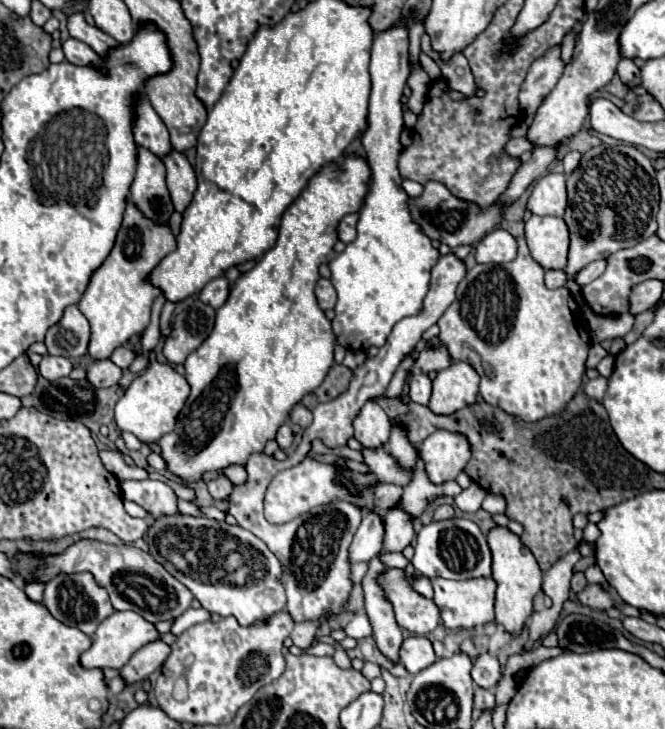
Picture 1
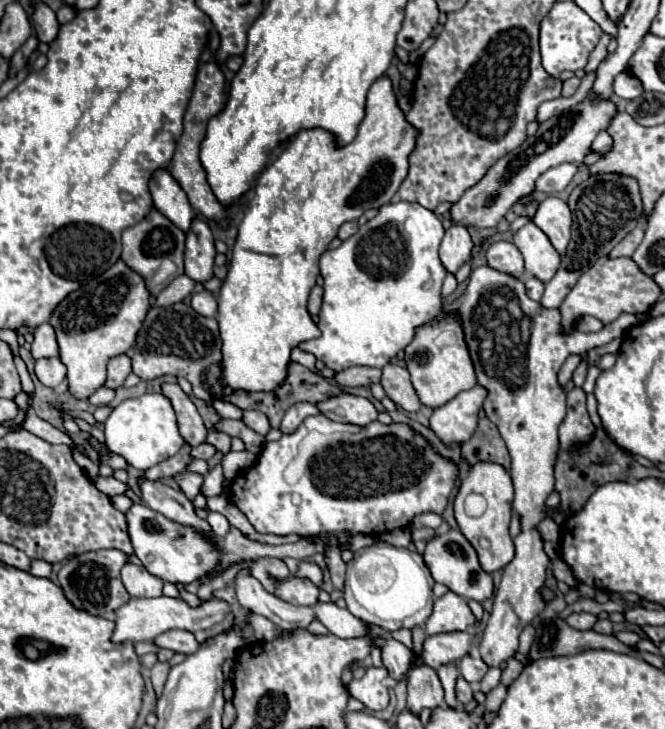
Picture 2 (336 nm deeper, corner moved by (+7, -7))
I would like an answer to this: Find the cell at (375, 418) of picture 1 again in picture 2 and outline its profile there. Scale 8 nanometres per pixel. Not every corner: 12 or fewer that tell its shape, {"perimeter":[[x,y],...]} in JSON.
{"perimeter":[[351,393],[317,403],[325,417],[365,427],[375,405]]}

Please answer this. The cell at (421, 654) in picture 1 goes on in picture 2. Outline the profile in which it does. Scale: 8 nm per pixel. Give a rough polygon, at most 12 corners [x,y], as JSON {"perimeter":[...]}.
{"perimeter":[[461,631],[431,635],[419,659],[437,669],[469,653],[473,635]]}

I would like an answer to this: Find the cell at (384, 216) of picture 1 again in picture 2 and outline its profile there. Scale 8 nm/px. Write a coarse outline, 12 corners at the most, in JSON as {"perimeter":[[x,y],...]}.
{"perimeter":[[383,205],[321,255],[333,371],[385,367],[441,311],[441,219]]}

